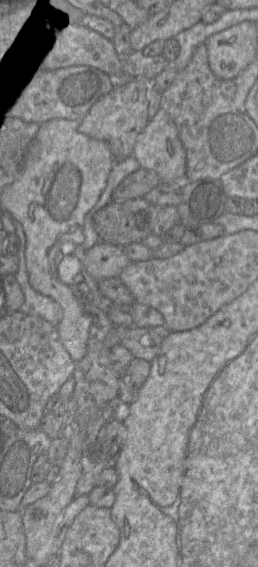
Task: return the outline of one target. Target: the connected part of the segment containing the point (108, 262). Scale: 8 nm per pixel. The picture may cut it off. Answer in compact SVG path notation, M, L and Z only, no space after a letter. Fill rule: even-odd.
M99 241L83 254L85 270L97 281L118 277L131 263L123 247Z

